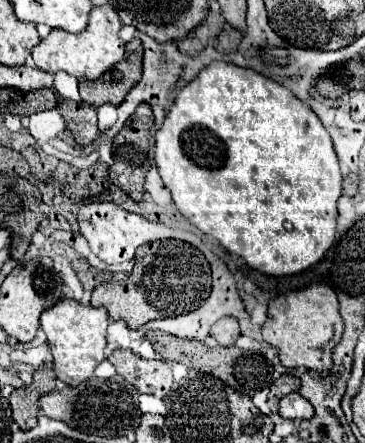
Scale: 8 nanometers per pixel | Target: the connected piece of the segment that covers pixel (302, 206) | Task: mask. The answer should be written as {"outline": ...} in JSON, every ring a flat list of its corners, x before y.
{"outline":[[214,62,206,66,194,82,182,88,178,94,174,108,168,112,162,128,156,132,156,144,154,144,154,160,160,170,160,176,166,184,166,188,172,192,172,200,176,208,180,210,182,216,186,216,198,230,204,234,216,238,230,254,236,254,244,258,244,262,262,274,268,276,292,276,298,274,314,264,318,264,328,248,334,244,336,238,336,218,338,218,338,208,336,202,342,196,342,174,338,166,338,156,334,152,330,134,322,126,320,118,304,104,300,102,288,88,276,84,270,78,264,78,262,74,248,70,248,68,238,68,226,62]]}

